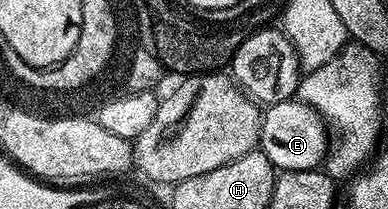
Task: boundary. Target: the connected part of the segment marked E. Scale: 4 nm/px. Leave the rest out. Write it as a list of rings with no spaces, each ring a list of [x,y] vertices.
[[[292,97],[280,103],[272,103],[262,112],[259,147],[280,172],[314,171],[329,154],[327,131],[329,127],[322,115],[318,115],[309,104]]]

